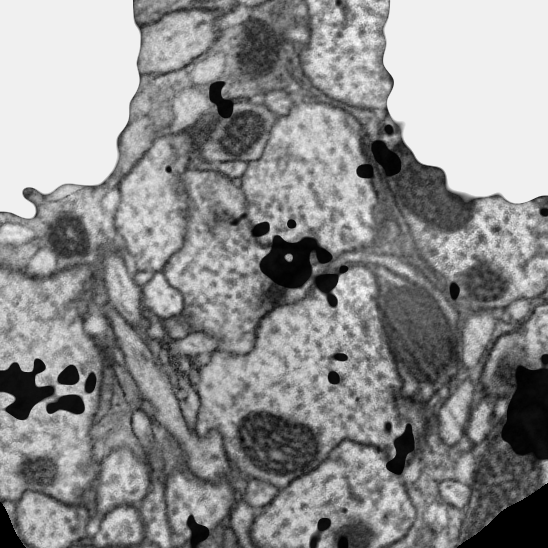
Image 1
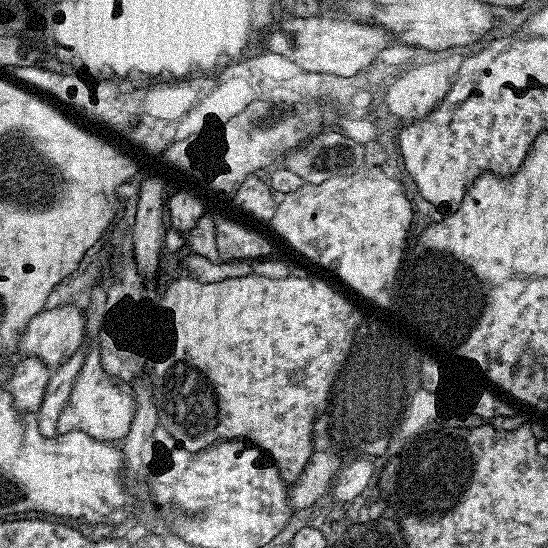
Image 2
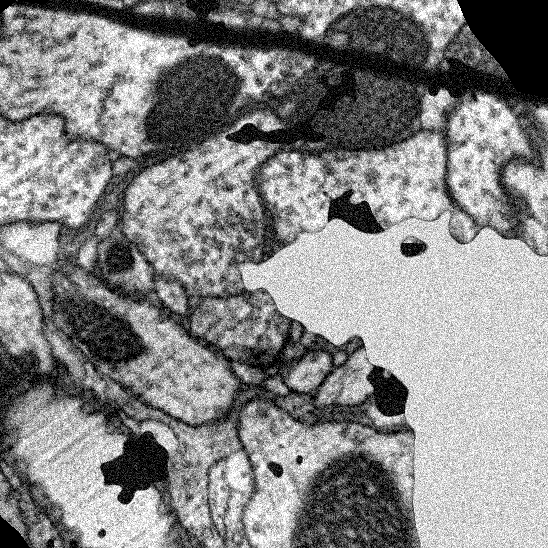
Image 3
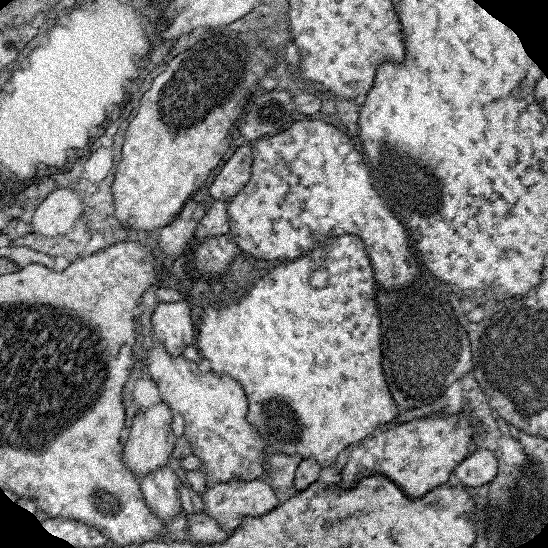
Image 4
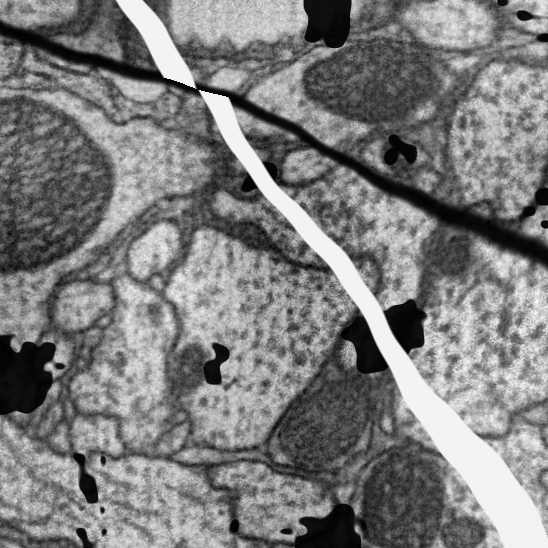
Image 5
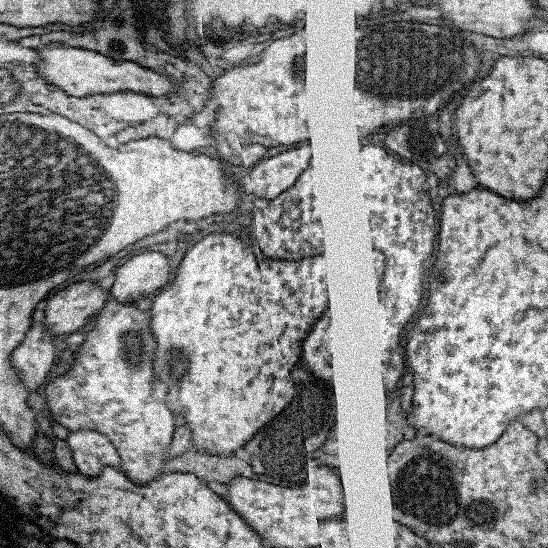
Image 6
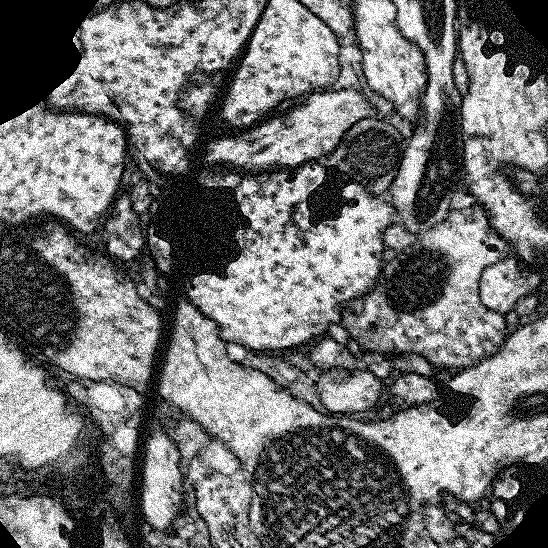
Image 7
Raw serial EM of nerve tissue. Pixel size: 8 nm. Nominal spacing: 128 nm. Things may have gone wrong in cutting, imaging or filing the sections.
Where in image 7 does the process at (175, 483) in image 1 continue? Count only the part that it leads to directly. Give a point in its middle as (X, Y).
(502, 284)

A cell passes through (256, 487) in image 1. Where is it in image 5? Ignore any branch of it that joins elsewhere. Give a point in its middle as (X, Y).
(169, 444)

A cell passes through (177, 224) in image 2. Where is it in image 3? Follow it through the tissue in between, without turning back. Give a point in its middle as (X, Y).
(305, 375)

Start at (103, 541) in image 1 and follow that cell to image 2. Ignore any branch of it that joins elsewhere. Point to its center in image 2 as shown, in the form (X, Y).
(29, 381)

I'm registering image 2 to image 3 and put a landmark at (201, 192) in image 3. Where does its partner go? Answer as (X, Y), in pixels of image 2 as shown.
(355, 262)

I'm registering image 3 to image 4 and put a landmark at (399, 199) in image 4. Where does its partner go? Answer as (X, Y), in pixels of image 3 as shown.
(216, 114)

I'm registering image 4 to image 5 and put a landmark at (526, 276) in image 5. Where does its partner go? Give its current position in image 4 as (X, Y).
(471, 157)

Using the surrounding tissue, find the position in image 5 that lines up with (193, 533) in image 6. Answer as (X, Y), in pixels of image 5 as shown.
(198, 521)

